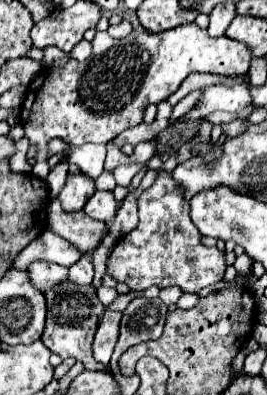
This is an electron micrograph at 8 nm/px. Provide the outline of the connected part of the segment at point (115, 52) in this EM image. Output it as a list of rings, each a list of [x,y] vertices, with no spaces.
[[[188,23],[170,31],[154,33],[130,33],[124,39],[114,39],[106,31],[98,31],[92,39],[92,55],[86,63],[78,63],[70,59],[64,67],[42,69],[40,75],[28,85],[24,95],[24,103],[20,109],[20,123],[26,131],[30,145],[36,147],[36,165],[32,173],[40,179],[46,179],[46,145],[52,139],[62,139],[68,145],[84,145],[84,143],[108,143],[124,129],[136,127],[144,121],[144,111],[148,105],[158,105],[168,99],[190,73],[216,73],[224,77],[244,75],[250,69],[250,49],[244,43],[238,43],[228,37],[210,37],[196,23]]]

